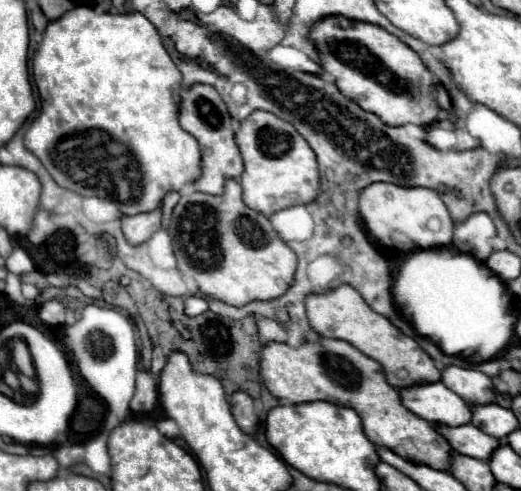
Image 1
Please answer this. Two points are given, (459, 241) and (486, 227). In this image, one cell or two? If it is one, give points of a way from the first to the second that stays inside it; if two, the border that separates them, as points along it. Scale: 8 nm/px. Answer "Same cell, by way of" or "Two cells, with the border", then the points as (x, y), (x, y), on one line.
Same cell, by way of (472, 230)

